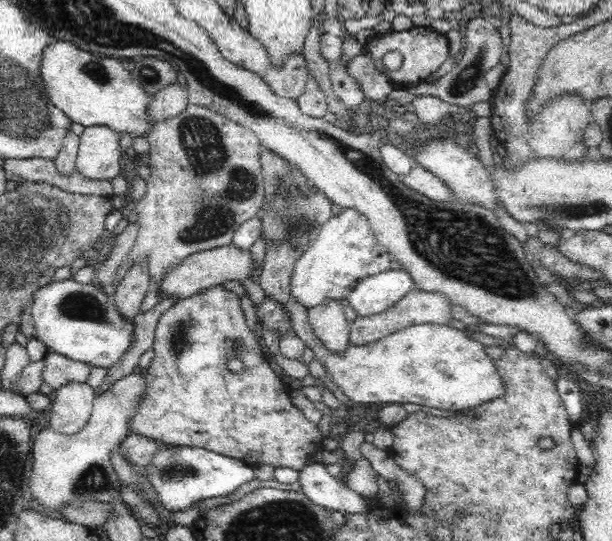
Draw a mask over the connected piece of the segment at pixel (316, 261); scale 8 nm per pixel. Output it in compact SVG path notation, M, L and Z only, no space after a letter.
M346 207L339 216L331 217L319 226L317 240L309 246L295 263L290 293L305 308L320 305L325 300L347 297L364 278L389 270L392 255L377 243L372 227L364 214Z

